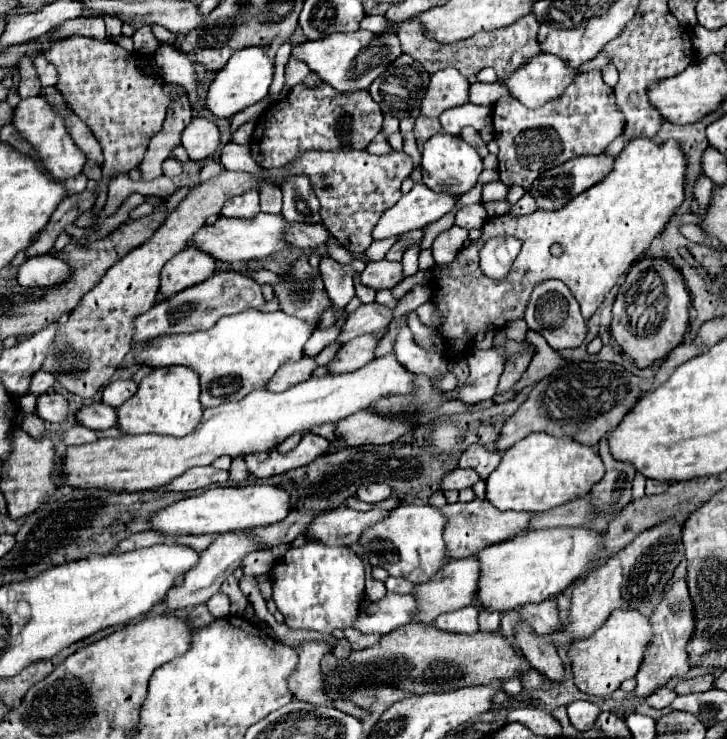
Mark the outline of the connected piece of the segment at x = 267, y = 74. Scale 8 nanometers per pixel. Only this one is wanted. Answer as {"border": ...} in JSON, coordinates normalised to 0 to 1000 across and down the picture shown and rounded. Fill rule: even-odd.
{"border":[[[343,62],[343,65],[323,70],[323,76],[315,78],[315,84],[301,95],[296,108],[290,111],[290,119],[285,124],[285,146],[296,157],[304,157],[304,160],[315,160],[326,154],[329,149],[367,130],[370,116],[376,111],[376,100],[378,100],[378,87],[370,76],[367,62]]]}

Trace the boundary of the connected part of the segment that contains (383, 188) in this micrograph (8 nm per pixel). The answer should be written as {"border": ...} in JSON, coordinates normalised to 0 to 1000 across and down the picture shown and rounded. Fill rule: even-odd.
{"border":[[[502,203],[420,206],[411,217],[403,217],[400,222],[406,225],[406,233],[420,233],[428,241],[428,252],[442,276],[442,284],[439,284],[442,300],[450,303],[450,309],[455,309],[455,314],[461,314],[461,322],[477,338],[483,338],[488,344],[499,344],[510,333],[513,309],[519,306],[527,287],[532,281],[538,281],[541,276],[546,276],[546,271],[552,268],[552,246],[565,235],[565,227],[568,227],[565,214],[557,206],[546,206],[546,203],[541,203],[538,208],[530,208],[530,211],[516,211]]]}

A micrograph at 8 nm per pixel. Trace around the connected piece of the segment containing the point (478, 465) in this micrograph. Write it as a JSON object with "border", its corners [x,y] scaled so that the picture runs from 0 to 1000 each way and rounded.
{"border":[[[651,601],[634,614],[629,631],[631,633],[651,633],[659,639],[659,644],[664,650],[670,650],[675,636],[686,628],[689,617],[692,617],[692,612],[686,612],[686,609],[670,609],[664,601]]]}

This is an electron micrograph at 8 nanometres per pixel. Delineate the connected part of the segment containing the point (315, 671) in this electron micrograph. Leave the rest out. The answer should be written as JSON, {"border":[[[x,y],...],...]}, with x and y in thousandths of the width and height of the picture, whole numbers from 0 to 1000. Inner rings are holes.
{"border":[[[428,866],[417,869],[406,880],[411,885],[411,899],[398,920],[400,936],[406,939],[406,945],[428,953],[453,953],[450,942],[444,942],[444,915],[439,907],[439,896],[453,882],[453,871]]]}

